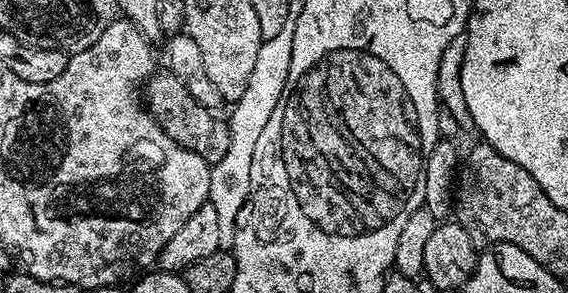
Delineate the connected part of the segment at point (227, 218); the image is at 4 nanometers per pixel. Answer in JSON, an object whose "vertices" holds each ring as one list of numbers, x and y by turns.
{"vertices":[[288,38,267,40,260,46,260,54,256,54,256,67,252,70,252,78,248,78,248,90,233,105,234,113,228,116,230,126,230,145,228,154,210,169,209,204,216,206,216,214,220,221,220,249,230,250,234,246,236,234,236,214,240,214,240,206,250,193,252,178,252,154,256,150,256,142,260,134,264,134,264,126,268,126,268,118,272,118,272,110,276,110,276,102,280,102,280,94,284,90,284,82,288,82,288,66,292,66,292,42]]}

